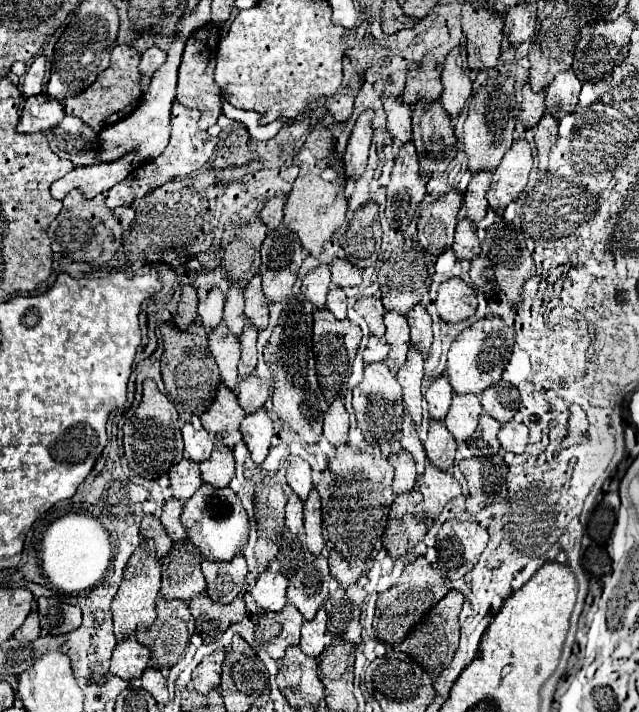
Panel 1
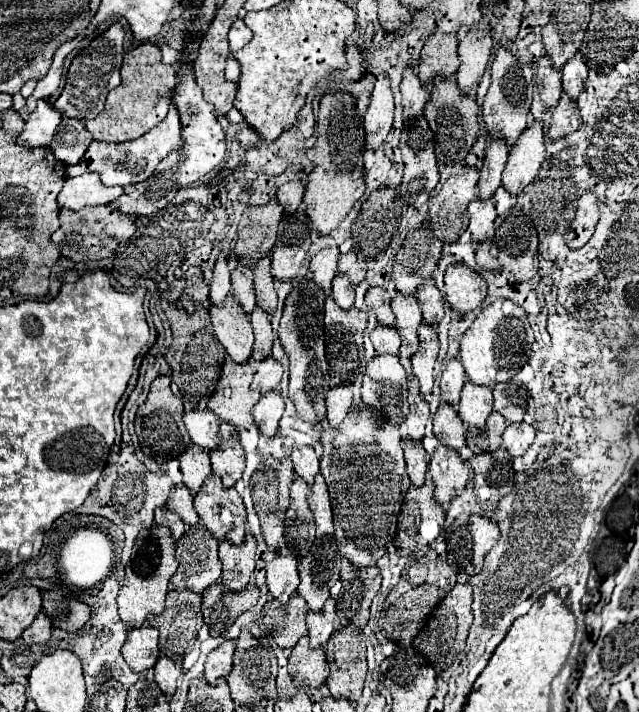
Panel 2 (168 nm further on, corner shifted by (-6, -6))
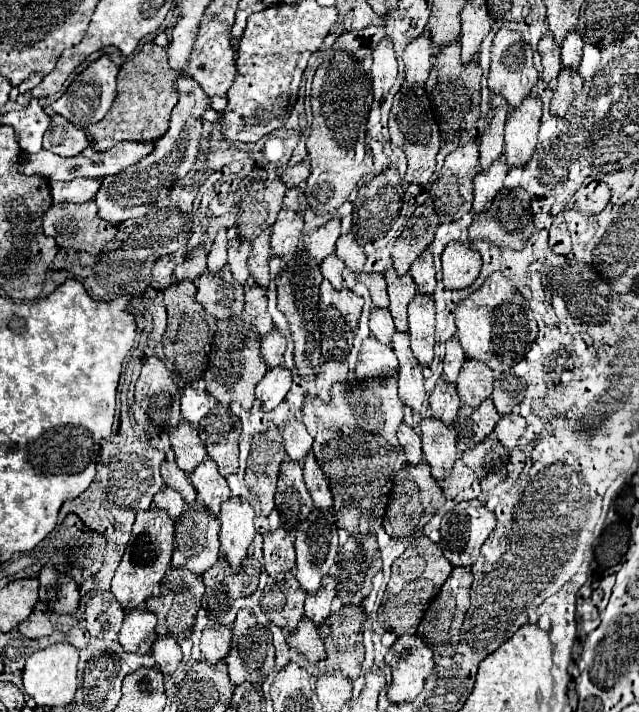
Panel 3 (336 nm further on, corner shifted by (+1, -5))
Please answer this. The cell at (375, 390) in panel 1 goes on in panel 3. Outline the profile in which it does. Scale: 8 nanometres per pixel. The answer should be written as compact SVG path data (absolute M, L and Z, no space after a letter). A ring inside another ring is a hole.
M367 338L361 344L359 358L357 358L357 378L371 378L371 376L389 376L395 374L397 358L389 344L379 342L377 338Z

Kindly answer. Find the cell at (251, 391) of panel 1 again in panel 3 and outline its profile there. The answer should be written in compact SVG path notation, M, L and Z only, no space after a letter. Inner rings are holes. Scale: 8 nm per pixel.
M273 328L267 336L263 336L263 344L261 344L261 354L267 362L267 366L281 366L283 362L283 354L285 354L285 334L279 332L277 328Z

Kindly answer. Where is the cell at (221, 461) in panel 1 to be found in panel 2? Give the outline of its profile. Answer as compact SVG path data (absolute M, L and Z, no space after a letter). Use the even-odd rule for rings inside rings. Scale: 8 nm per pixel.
M220 423L218 449L210 451L210 461L212 473L216 473L226 487L234 487L244 473L244 451L238 433L228 423Z

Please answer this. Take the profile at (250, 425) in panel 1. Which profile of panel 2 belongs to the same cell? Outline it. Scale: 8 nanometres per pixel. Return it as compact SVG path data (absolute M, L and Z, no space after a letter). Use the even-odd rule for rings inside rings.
M272 391L270 395L262 395L262 399L254 405L252 415L256 421L256 427L262 435L274 437L278 431L278 421L284 413L284 399L278 391Z

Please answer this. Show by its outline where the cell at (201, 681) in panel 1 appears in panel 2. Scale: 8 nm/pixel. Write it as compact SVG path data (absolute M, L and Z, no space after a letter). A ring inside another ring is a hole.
M226 641L206 657L204 679L208 681L208 685L216 683L220 677L228 677L228 673L232 671L232 653L234 653L234 643Z

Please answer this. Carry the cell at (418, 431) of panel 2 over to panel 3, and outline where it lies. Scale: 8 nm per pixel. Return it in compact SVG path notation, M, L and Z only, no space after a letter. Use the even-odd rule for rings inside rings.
M395 332L391 338L391 346L399 358L399 396L405 406L411 406L413 412L419 414L425 402L425 378L413 350L409 348L409 334Z

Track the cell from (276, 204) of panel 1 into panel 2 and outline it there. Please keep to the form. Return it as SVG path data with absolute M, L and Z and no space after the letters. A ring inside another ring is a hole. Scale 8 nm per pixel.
M290 181L278 189L276 201L282 203L284 213L296 213L304 195L304 181Z

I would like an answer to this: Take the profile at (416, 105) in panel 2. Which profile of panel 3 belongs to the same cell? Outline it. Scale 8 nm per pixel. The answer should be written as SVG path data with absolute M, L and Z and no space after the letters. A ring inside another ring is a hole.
M429 28L413 40L403 54L405 62L405 80L409 84L425 84L429 78L429 68L433 64L433 46L431 46L431 32Z

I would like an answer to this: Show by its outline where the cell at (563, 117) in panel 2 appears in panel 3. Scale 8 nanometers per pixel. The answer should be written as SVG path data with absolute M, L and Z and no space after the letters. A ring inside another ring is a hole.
M563 68L557 76L557 88L555 94L551 98L551 112L555 116L565 116L567 108L571 106L573 98L577 96L577 92L583 88L583 78L577 70L569 70Z

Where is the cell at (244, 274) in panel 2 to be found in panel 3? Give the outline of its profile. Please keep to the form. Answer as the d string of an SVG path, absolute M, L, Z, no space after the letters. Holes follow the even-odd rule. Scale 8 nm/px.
M237 234L229 238L229 266L237 282L245 284L249 280L249 270L247 270L247 258L251 252L251 242L241 240Z

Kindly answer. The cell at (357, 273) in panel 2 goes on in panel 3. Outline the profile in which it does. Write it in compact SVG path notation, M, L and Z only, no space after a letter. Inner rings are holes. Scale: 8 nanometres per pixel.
M341 234L337 240L337 250L335 254L339 254L339 258L343 258L345 266L353 272L363 272L363 264L367 260L363 246L357 244L357 240L353 238L353 234Z

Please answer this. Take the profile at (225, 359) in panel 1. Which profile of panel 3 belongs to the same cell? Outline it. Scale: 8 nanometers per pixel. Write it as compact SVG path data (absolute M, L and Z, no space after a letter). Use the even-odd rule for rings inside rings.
M225 264L215 274L205 270L205 274L199 276L196 287L197 301L217 320L229 318L233 308L239 306L243 294L243 286L239 286L239 282L233 278L229 264Z

